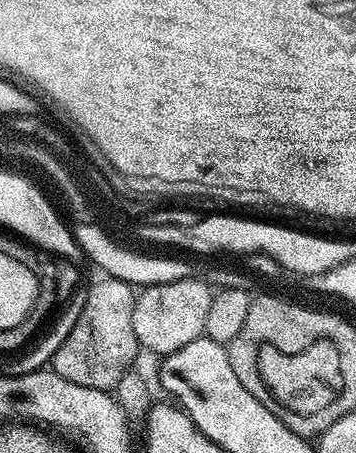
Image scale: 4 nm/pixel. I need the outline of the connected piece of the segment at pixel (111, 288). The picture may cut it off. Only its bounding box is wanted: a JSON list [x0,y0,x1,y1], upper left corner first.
[49,276,141,391]

